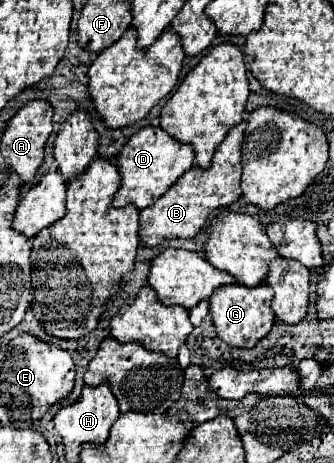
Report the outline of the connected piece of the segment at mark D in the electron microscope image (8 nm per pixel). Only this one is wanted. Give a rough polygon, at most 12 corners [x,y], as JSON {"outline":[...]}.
{"outline":[[161,127],[117,155],[113,207],[153,205],[195,163]]}

